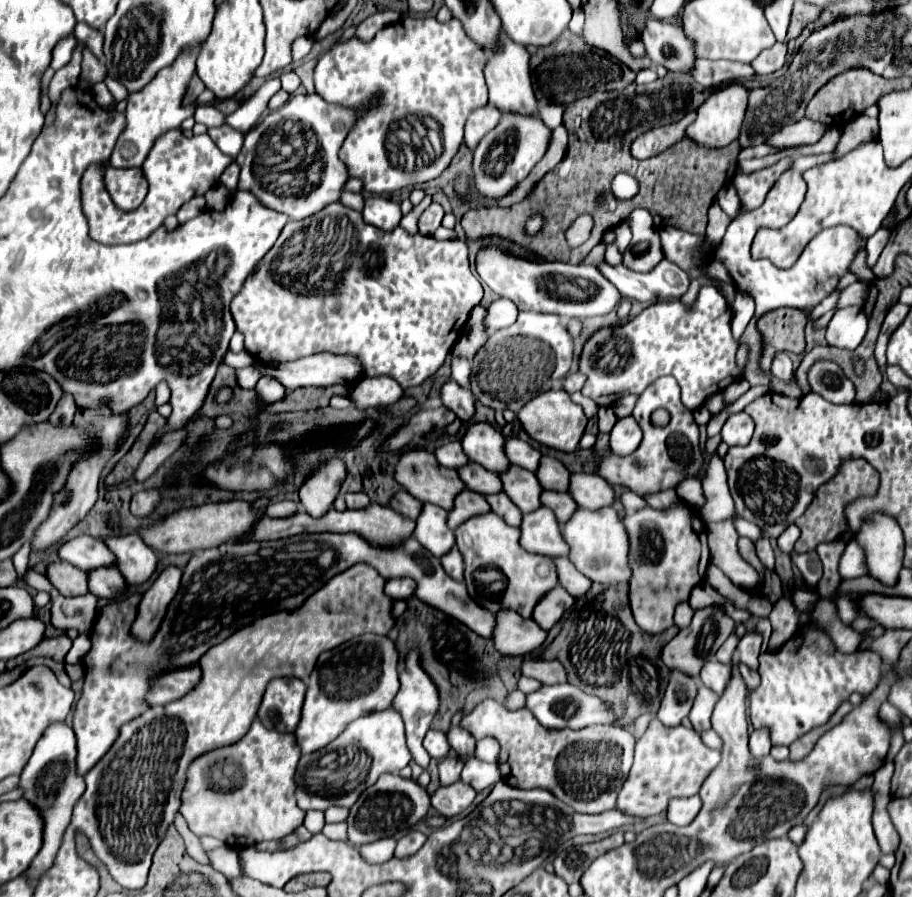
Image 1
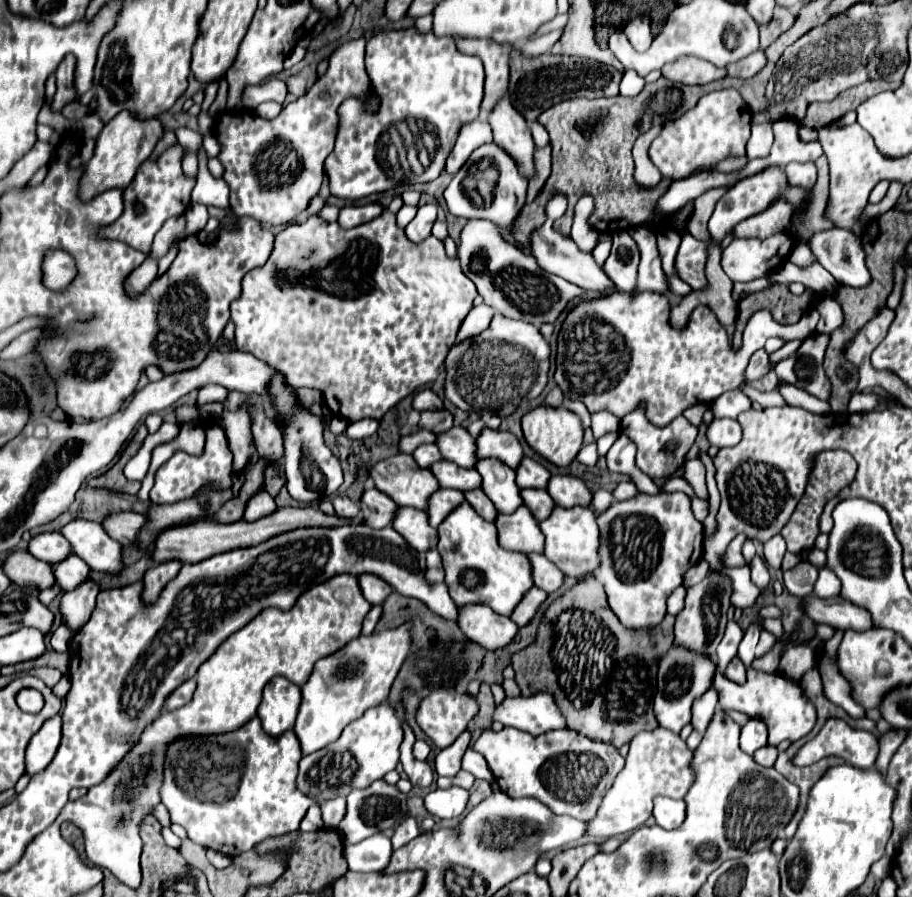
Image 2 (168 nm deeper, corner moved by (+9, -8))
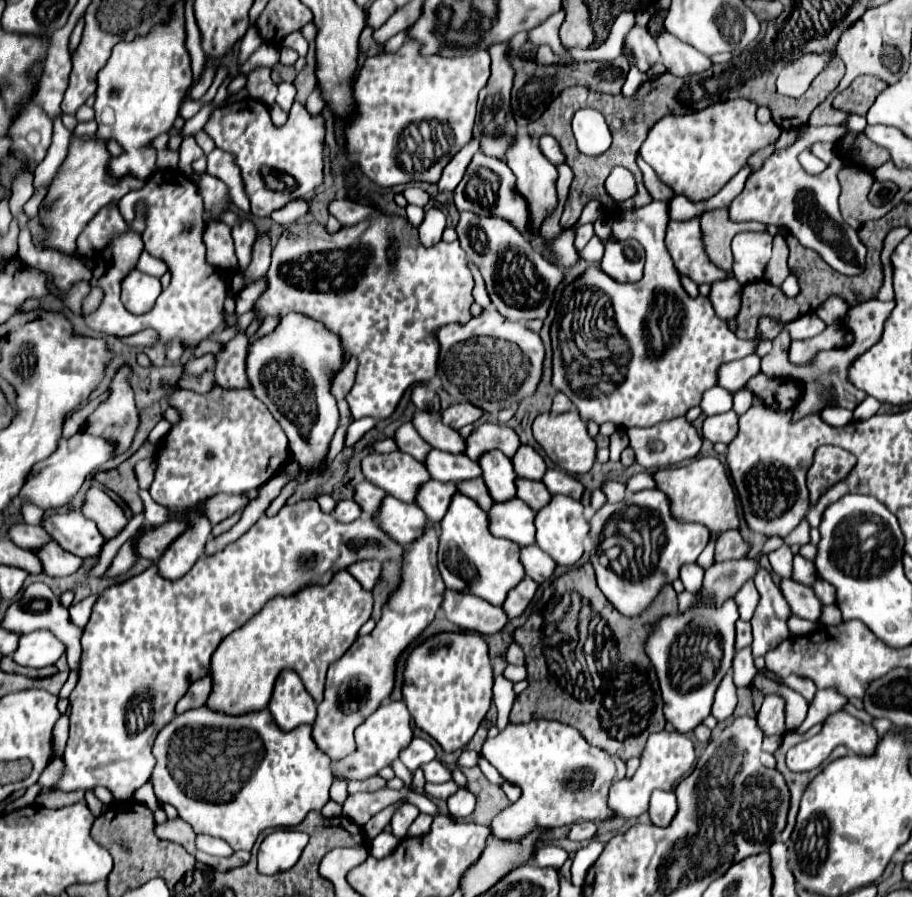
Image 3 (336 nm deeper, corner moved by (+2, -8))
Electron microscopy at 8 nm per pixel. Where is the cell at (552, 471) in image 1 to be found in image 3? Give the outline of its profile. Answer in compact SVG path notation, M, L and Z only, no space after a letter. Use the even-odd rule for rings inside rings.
M522 445L522 449L518 449L518 453L512 457L512 465L518 477L530 479L530 481L542 481L546 473L544 459L528 445Z

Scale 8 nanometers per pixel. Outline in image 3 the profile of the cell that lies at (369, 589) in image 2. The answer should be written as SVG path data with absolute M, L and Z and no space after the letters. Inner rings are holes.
M360 561L358 565L350 565L348 571L360 581L360 585L366 591L372 591L374 585L378 583L378 579L380 579L382 565L378 565L378 561Z

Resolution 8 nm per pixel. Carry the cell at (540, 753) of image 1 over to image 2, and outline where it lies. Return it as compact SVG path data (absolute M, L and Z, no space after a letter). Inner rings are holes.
M505 727L499 733L485 729L473 749L487 759L487 765L503 793L515 799L539 799L555 815L571 815L583 823L595 817L603 795L625 765L625 759L611 743L587 739L571 729L555 729L537 737L515 727Z

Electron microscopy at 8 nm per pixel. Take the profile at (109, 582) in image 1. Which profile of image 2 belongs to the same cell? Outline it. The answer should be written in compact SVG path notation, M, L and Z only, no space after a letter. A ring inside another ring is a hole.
M77 555L59 561L59 565L51 565L51 569L55 573L55 581L61 585L63 591L73 591L79 583L89 579L89 567Z

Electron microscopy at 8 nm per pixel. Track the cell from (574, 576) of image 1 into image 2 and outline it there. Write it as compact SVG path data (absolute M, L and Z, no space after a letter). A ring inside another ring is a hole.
M527 553L527 559L531 561L531 577L533 583L543 589L545 593L553 593L563 583L563 573L541 553Z

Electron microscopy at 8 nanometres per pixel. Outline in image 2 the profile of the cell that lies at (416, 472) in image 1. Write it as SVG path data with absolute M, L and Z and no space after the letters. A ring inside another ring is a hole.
M393 455L369 469L375 487L387 493L399 507L425 509L431 493L439 489L437 479L429 469L419 469L411 455Z

